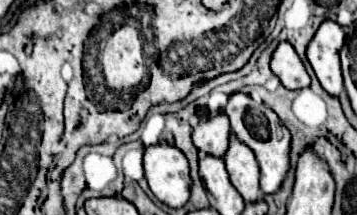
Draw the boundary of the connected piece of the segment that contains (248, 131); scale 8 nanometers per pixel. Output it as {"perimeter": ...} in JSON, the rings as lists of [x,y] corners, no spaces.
{"perimeter":[[[233,93],[227,101],[225,113],[231,121],[231,131],[247,145],[251,147],[251,151],[255,153],[259,167],[261,167],[261,191],[263,193],[275,193],[287,173],[289,167],[289,141],[291,135],[287,131],[287,127],[281,123],[281,119],[277,117],[277,113],[267,107],[265,103],[257,103],[251,95],[247,93]]]}

